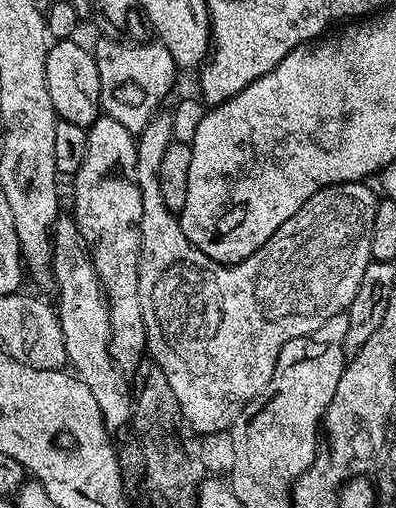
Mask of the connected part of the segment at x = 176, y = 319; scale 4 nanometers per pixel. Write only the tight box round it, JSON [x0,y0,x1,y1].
[136,114,379,437]

